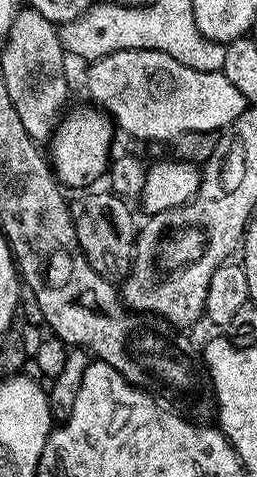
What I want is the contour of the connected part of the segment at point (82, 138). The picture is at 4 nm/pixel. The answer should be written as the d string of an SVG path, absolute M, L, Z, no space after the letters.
M86 105L83 111L76 112L71 119L63 118L55 127L48 143L48 162L59 184L66 189L86 189L91 186L89 183L96 182L101 175L103 178L112 162L110 142L114 135L116 136L116 128L110 116L93 105Z

